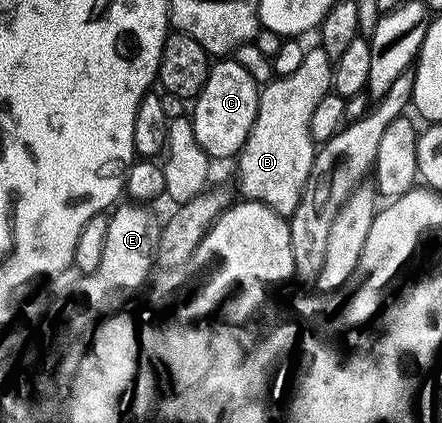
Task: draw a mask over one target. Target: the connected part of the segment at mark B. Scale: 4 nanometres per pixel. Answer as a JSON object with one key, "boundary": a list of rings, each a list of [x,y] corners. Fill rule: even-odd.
{"boundary":[[[315,46],[315,49],[313,49],[312,52],[309,53],[308,56],[305,57],[304,60],[301,61],[300,64],[296,66],[295,72],[289,73],[288,76],[283,76],[283,77],[282,76],[283,75],[280,75],[278,78],[272,80],[270,84],[266,85],[266,87],[264,87],[262,89],[262,91],[260,91],[260,94],[259,94],[259,111],[260,111],[260,113],[262,113],[262,115],[260,115],[259,120],[257,122],[253,122],[253,130],[249,134],[247,141],[245,142],[243,148],[239,151],[239,154],[237,157],[237,165],[239,164],[239,186],[237,185],[237,192],[238,192],[238,195],[240,197],[242,197],[242,199],[244,201],[250,202],[252,204],[264,204],[265,206],[269,206],[272,210],[274,210],[274,212],[279,213],[280,216],[282,216],[284,218],[289,218],[297,210],[297,206],[299,205],[299,203],[301,202],[301,198],[303,197],[303,191],[304,191],[304,189],[307,188],[306,177],[300,176],[300,178],[293,178],[293,170],[294,170],[294,168],[297,168],[300,166],[301,161],[303,161],[305,158],[305,155],[307,155],[307,154],[308,154],[308,156],[310,155],[311,149],[309,150],[309,146],[311,147],[313,141],[311,139],[311,129],[310,129],[310,127],[307,127],[307,126],[309,126],[311,124],[311,122],[313,120],[313,113],[314,113],[314,111],[317,110],[317,106],[318,106],[318,104],[320,104],[321,98],[325,98],[332,91],[332,88],[333,88],[333,61],[331,61],[331,59],[329,58],[329,54],[325,54],[325,50],[323,49],[323,47]],[[291,112],[303,112],[303,124],[307,125],[307,126],[303,126],[303,129],[301,129],[300,132],[295,132],[295,116]]]}

